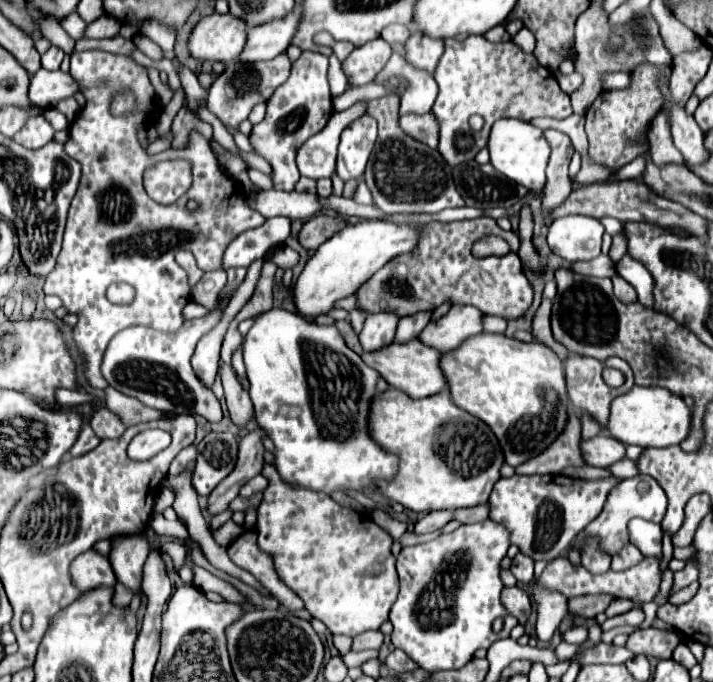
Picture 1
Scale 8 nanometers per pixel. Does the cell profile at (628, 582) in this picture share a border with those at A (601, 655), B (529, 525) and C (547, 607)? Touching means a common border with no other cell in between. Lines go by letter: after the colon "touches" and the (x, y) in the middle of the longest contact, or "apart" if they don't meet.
A: apart
B: touches (556, 557)
C: touches (550, 591)

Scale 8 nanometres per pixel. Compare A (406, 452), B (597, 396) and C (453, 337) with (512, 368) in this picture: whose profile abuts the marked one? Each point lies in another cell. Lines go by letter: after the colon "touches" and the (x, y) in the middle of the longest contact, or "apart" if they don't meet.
A: touches (481, 421)
B: touches (566, 385)
C: touches (463, 342)

